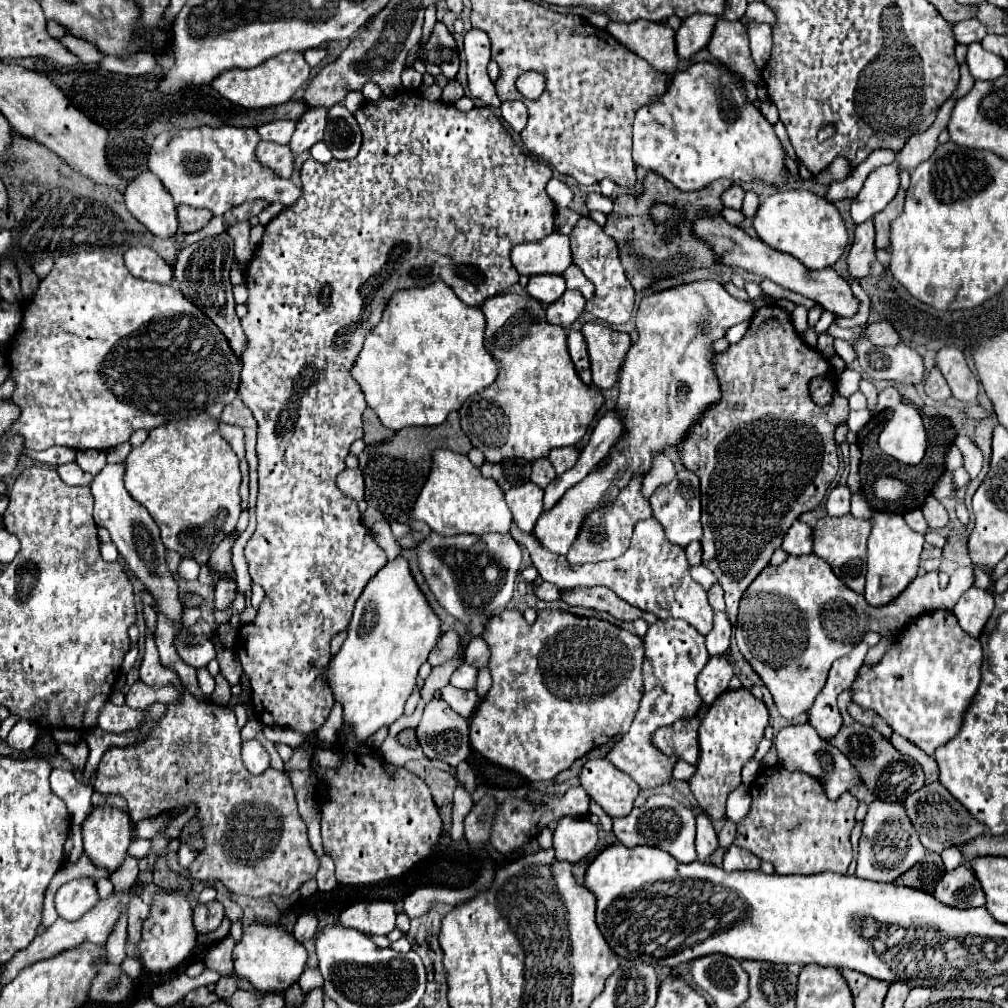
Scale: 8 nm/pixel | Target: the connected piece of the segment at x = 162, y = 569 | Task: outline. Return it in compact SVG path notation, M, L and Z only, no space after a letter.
M106 464L104 470L96 474L94 486L90 486L94 496L94 520L98 526L104 526L110 532L112 542L128 564L128 570L148 588L156 602L156 612L162 612L172 622L176 628L176 640L186 646L194 646L194 632L184 622L184 602L178 592L178 582L166 564L166 548L162 544L160 530L148 510L128 494L122 482L122 474L124 464Z

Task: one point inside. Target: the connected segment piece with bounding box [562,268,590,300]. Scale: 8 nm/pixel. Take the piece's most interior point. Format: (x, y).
(574, 279)

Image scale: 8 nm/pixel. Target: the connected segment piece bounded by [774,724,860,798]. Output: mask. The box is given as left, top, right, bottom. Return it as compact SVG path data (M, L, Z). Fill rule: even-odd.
M800 724L800 726L786 726L776 734L774 746L778 750L778 762L782 768L790 770L790 772L806 772L814 778L818 778L820 782L824 782L826 794L830 798L838 798L842 792L850 790L852 784L860 782L858 772L854 770L854 766L850 766L850 760L834 746L826 744L816 730L810 724Z

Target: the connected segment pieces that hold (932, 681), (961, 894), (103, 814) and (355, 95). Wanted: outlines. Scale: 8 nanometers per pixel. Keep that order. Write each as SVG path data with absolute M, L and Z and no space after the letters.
M950 610L914 618L874 666L864 664L850 686L852 702L880 714L896 734L926 754L946 744L960 730L962 714L978 690L982 666L980 642L966 634Z
M960 864L958 868L946 872L944 878L936 884L934 896L954 908L972 908L986 904L984 890L974 876L974 870L966 864Z
M110 806L94 808L82 826L84 852L100 868L114 874L130 846L130 818L126 812Z
M348 91L343 100L343 104L351 113L353 113L362 106L364 101L365 99L361 91Z

